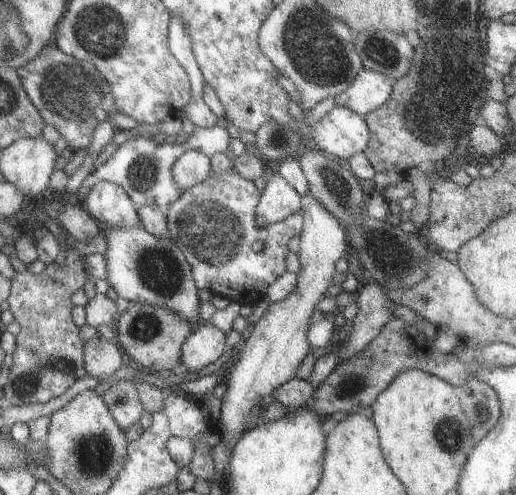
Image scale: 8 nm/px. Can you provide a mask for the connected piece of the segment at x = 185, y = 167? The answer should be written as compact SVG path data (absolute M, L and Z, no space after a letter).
M188 150L172 163L170 177L176 189L182 191L202 182L209 175L209 157L196 150Z

